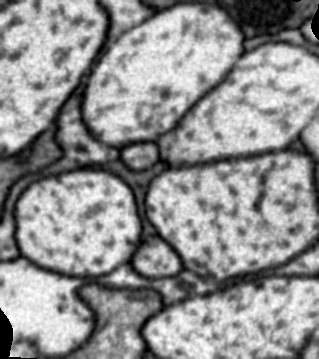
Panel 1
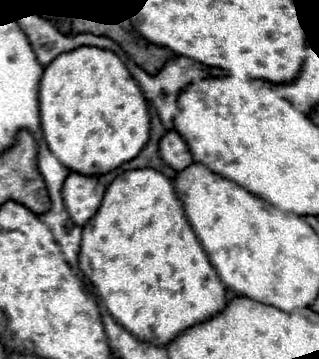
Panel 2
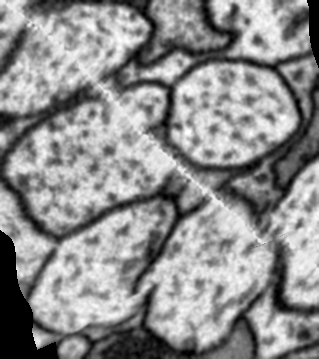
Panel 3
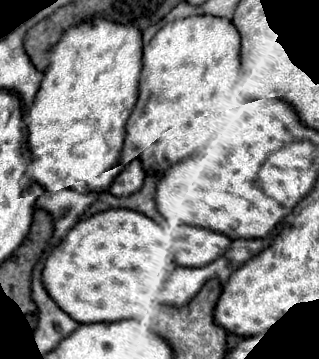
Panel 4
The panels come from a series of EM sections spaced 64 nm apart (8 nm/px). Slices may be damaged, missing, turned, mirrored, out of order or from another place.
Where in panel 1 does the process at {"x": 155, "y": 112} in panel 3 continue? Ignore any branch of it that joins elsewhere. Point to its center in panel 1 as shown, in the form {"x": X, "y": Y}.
{"x": 156, "y": 259}

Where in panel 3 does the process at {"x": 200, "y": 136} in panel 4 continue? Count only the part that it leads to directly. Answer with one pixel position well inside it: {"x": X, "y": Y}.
{"x": 85, "y": 284}

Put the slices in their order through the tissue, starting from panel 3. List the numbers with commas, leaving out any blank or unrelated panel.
3, 4, 2, 1

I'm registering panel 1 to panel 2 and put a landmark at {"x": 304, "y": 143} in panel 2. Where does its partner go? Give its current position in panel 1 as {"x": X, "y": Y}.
{"x": 167, "y": 31}

